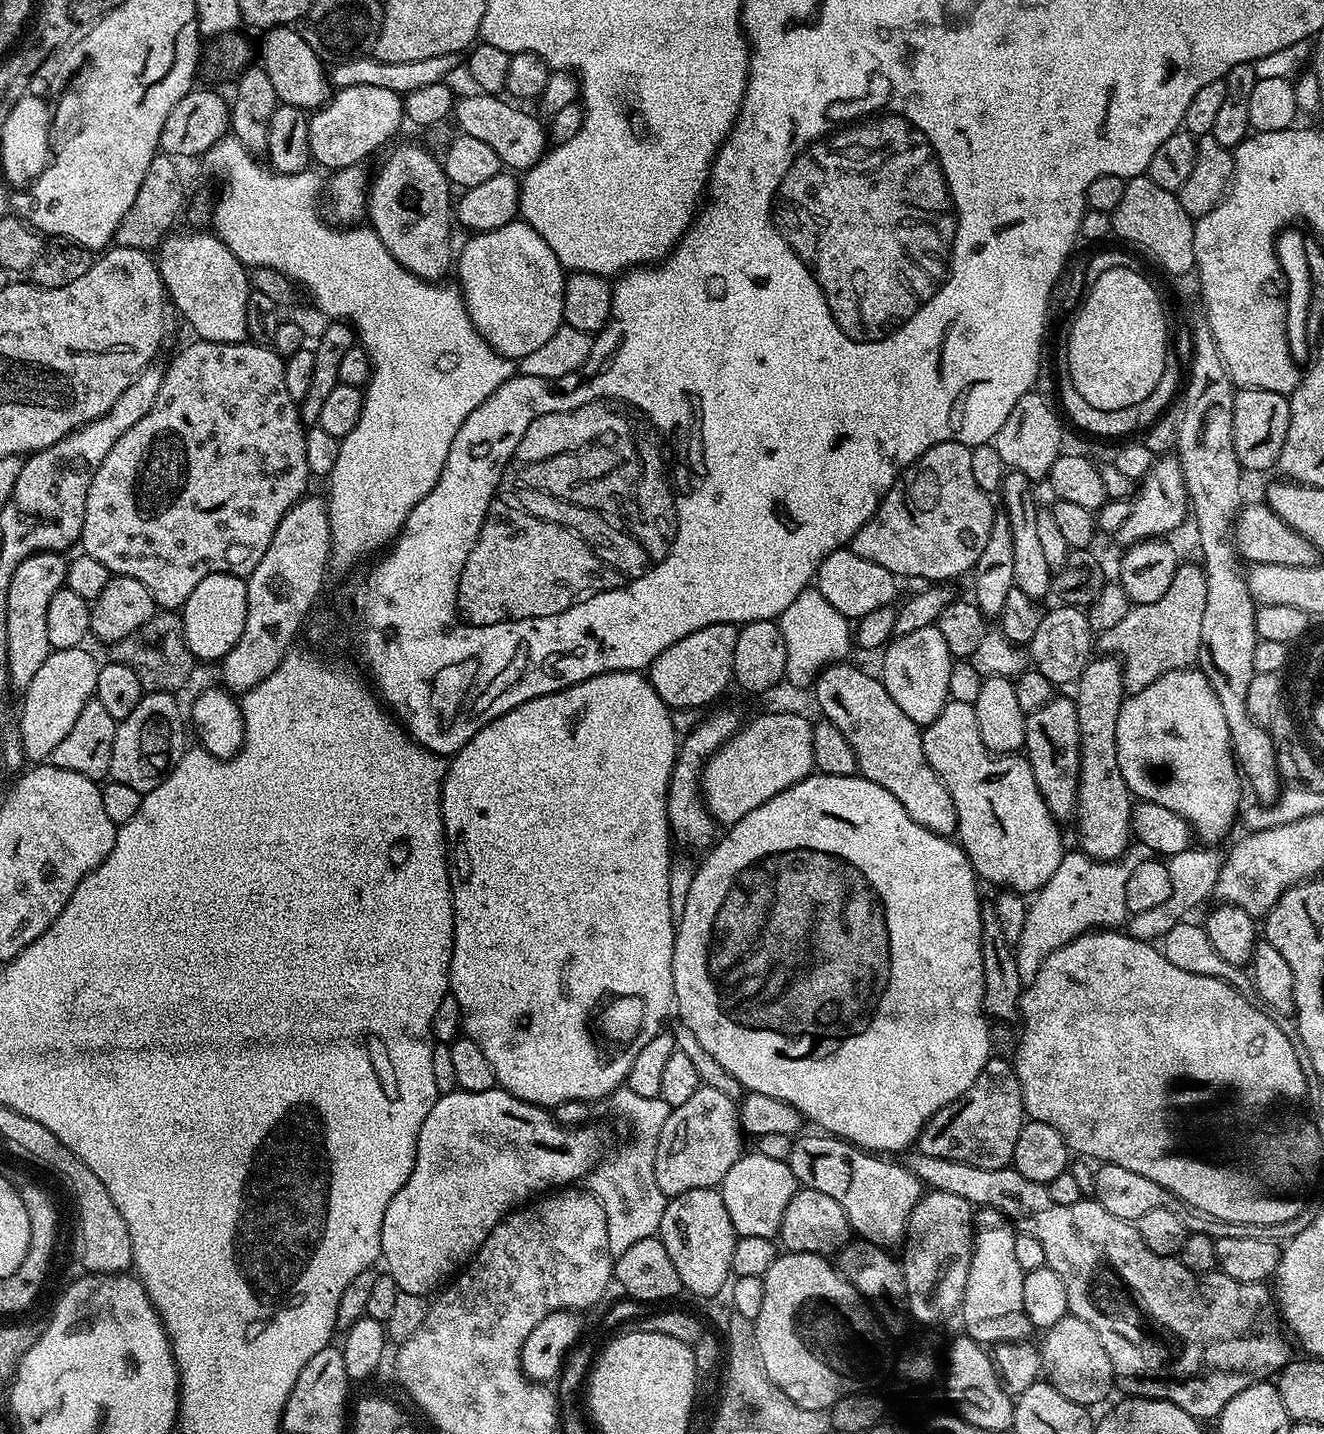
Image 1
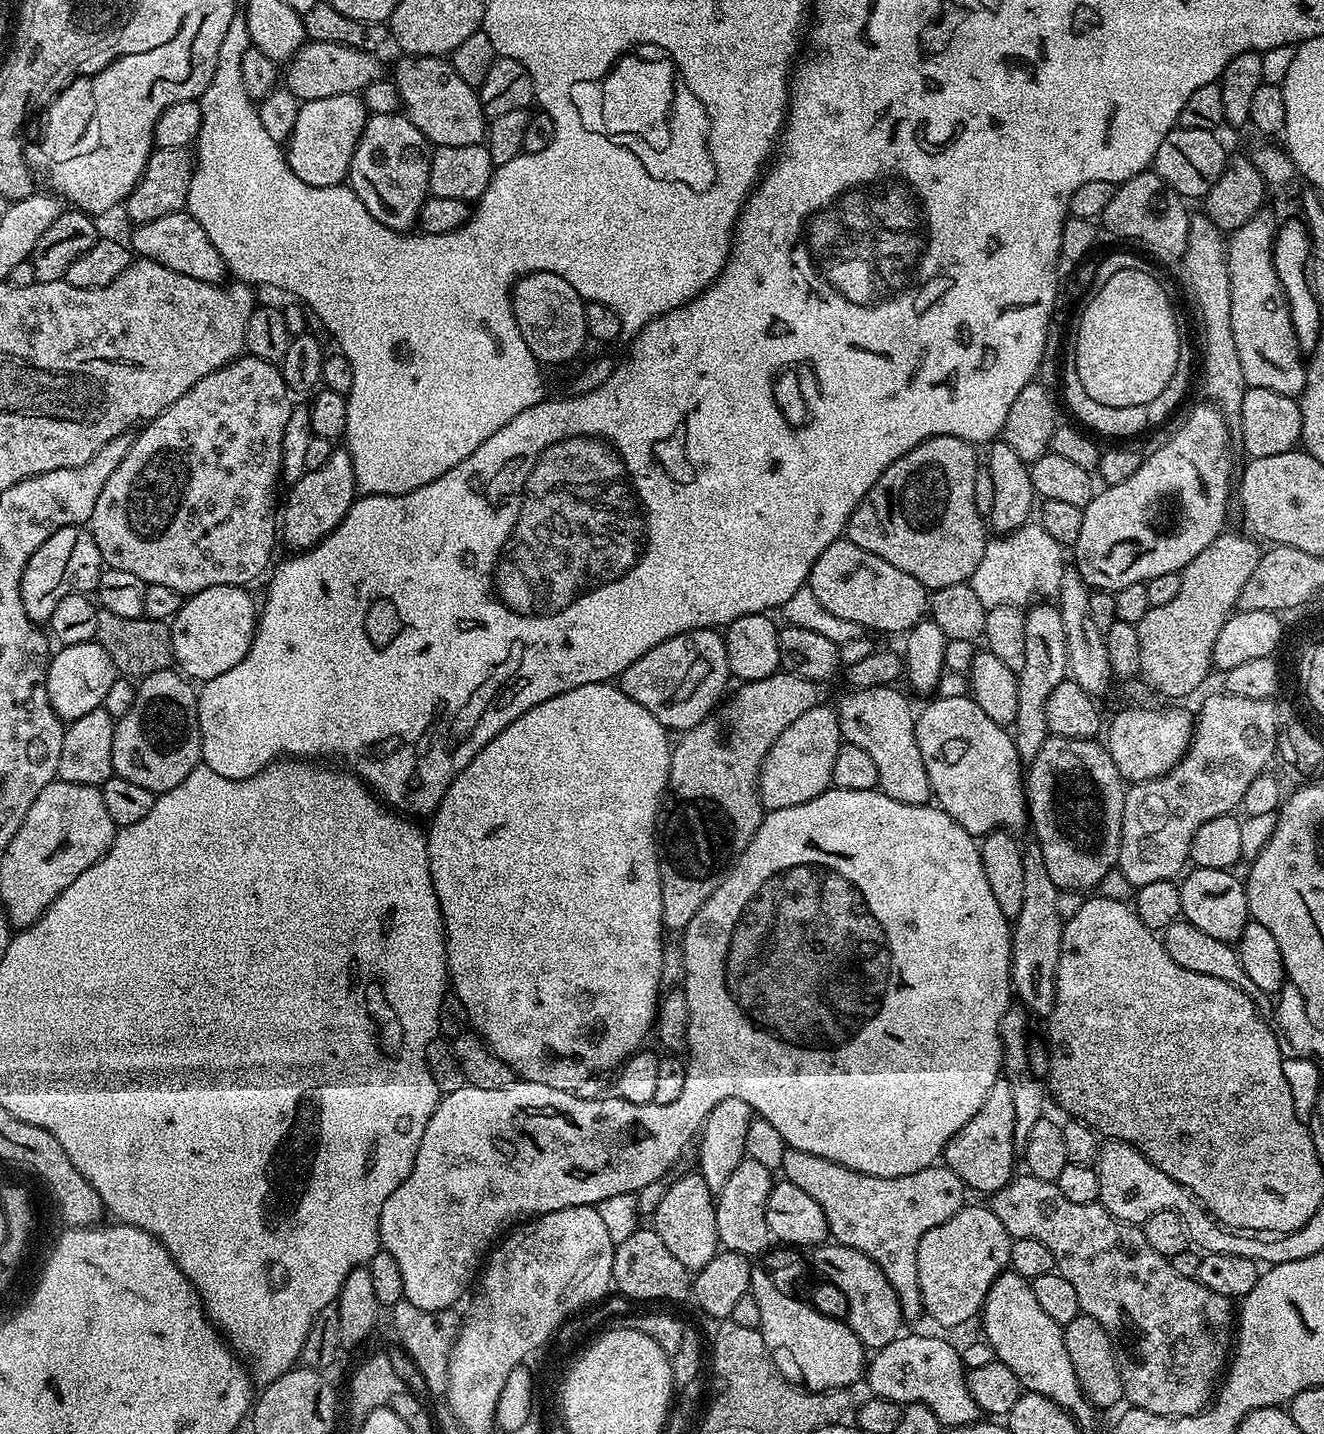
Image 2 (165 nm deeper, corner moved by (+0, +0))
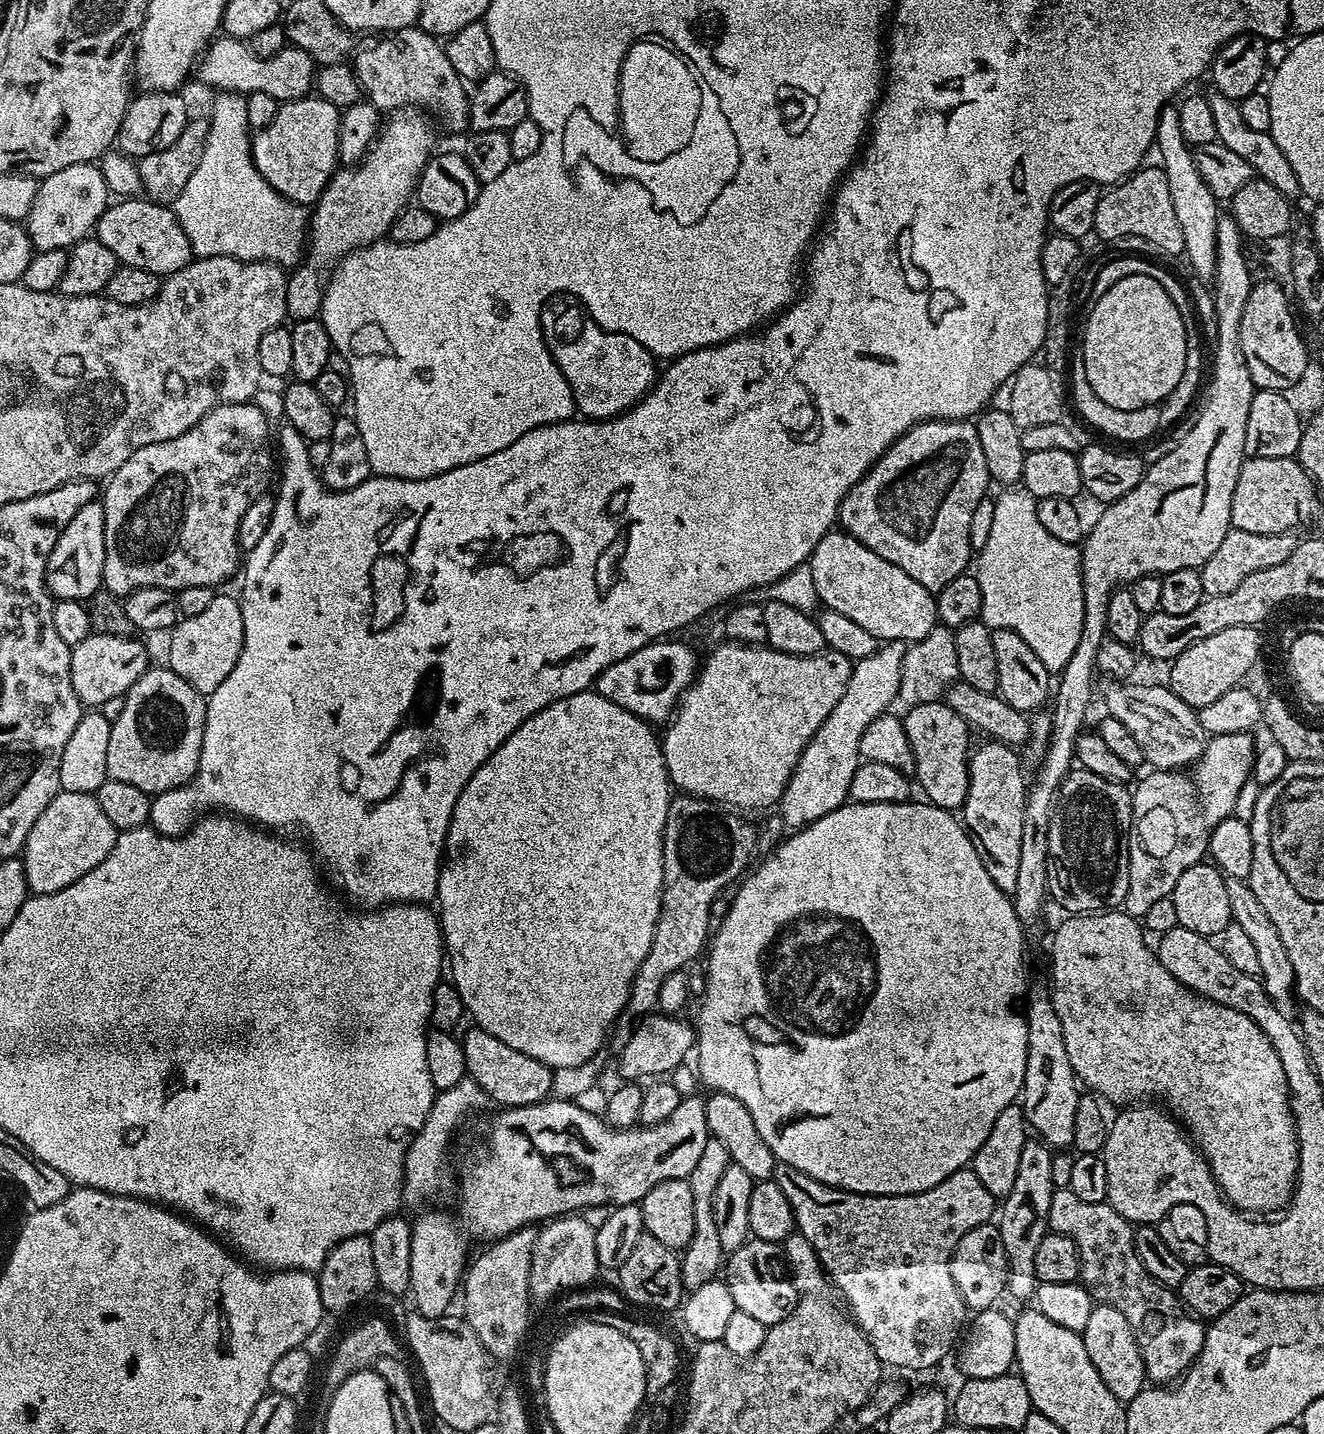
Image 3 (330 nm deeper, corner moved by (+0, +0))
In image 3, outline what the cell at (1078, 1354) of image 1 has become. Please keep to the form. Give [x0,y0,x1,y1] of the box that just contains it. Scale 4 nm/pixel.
[1082,1303,1146,1402]

